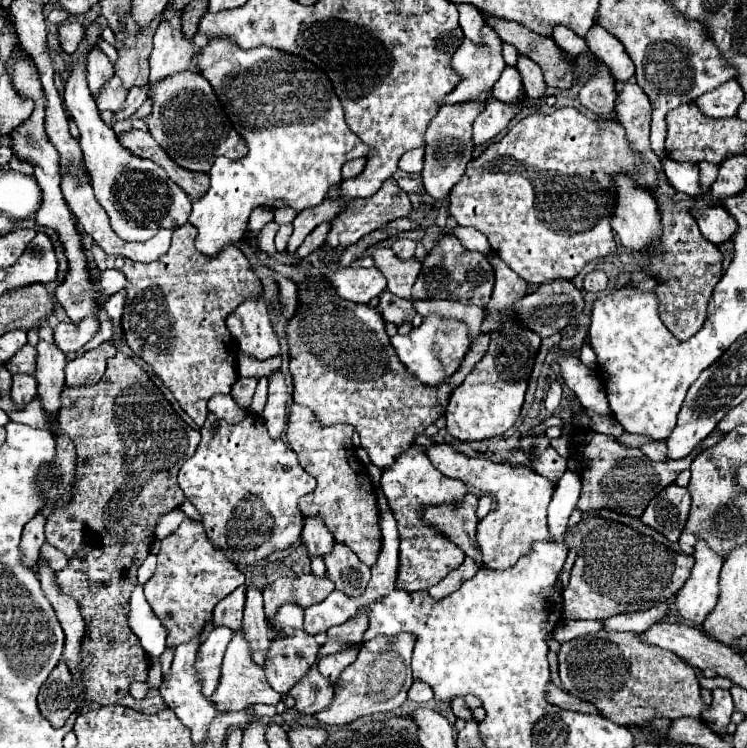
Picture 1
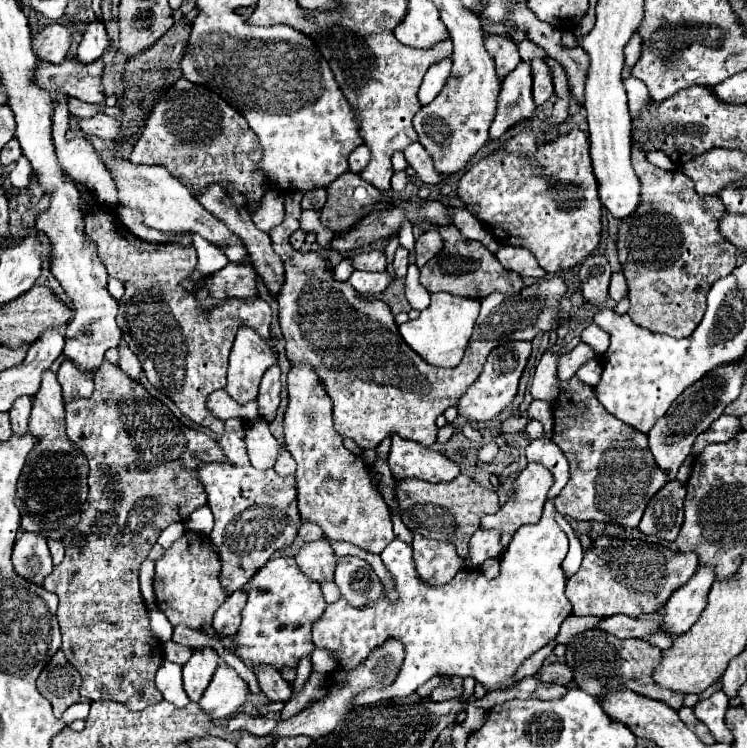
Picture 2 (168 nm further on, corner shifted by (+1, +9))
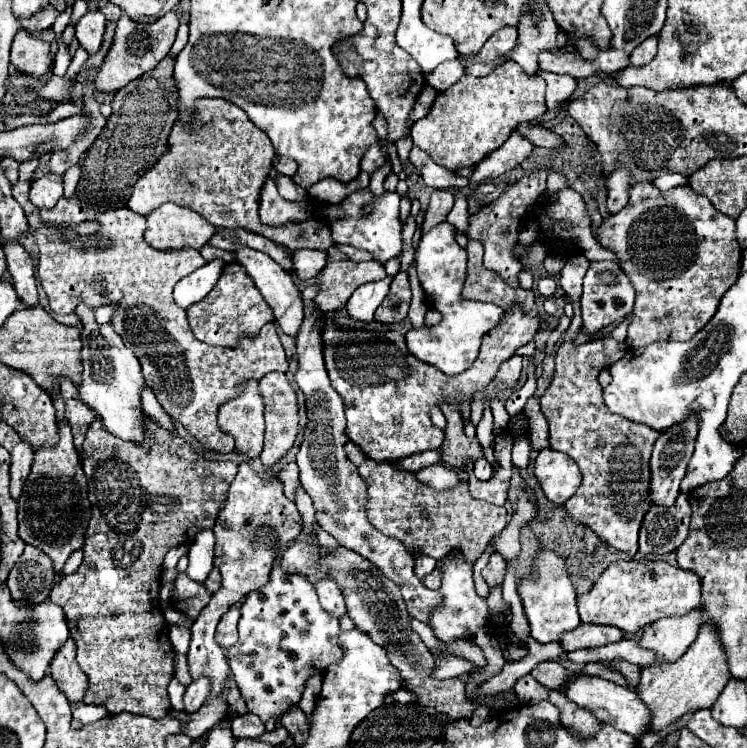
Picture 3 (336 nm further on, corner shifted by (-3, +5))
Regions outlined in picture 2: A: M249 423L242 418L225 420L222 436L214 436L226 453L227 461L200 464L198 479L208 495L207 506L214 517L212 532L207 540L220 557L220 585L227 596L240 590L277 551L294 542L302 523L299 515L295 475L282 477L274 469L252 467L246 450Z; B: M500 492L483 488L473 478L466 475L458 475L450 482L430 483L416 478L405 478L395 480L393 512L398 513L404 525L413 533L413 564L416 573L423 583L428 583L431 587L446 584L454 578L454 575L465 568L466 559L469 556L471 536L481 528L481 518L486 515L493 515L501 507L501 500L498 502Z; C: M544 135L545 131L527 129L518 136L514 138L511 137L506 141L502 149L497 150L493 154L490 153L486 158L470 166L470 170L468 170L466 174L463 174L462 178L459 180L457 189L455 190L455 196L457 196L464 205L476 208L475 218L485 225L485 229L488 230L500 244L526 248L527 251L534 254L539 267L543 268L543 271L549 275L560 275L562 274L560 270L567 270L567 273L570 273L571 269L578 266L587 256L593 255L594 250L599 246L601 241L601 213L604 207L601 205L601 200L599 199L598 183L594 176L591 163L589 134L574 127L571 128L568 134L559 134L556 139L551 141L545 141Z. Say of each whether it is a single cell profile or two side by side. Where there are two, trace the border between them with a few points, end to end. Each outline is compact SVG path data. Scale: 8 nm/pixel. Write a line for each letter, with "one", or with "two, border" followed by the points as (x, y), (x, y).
A: one
B: two, border (413, 533), (439, 541), (450, 541), (455, 551), (465, 560)
C: one

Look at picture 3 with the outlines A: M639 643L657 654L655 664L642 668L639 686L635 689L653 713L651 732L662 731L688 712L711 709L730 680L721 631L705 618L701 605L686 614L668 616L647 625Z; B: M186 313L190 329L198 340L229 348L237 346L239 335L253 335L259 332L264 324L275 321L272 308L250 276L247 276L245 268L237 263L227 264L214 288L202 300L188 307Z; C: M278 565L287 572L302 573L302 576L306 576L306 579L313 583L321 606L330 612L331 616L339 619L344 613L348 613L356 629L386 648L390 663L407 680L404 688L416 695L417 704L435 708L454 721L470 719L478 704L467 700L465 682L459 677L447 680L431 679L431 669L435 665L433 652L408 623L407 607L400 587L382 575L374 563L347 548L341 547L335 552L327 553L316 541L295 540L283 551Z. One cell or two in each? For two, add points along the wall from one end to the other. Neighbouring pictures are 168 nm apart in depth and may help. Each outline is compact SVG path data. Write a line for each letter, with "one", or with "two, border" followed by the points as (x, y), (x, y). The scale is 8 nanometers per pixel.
A: two, border (704, 617), (693, 641), (675, 660), (657, 661)
B: one
C: two, border (312, 582), (322, 576), (331, 576), (340, 589), (347, 612)

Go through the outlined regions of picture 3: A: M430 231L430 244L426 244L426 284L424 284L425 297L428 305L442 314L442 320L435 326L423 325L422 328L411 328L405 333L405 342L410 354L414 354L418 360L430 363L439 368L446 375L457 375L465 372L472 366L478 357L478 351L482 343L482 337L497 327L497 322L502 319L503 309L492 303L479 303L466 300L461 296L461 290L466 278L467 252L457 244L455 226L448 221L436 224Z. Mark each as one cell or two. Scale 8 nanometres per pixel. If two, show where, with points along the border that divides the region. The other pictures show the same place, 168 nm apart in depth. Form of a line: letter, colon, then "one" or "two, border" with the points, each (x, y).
A: one

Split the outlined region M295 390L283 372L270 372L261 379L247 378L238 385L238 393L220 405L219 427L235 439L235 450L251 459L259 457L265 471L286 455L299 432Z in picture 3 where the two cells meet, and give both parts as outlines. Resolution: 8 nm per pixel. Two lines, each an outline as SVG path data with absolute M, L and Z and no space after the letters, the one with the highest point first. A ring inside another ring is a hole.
M270 372L259 379L259 389L264 401L264 420L265 430L263 436L263 448L259 454L265 471L275 466L275 463L286 455L286 452L292 447L299 432L298 424L298 404L295 390L289 384L287 376L283 372Z
M247 378L238 385L238 393L220 405L219 427L235 439L235 450L251 459L259 457L265 430L264 401L259 379Z

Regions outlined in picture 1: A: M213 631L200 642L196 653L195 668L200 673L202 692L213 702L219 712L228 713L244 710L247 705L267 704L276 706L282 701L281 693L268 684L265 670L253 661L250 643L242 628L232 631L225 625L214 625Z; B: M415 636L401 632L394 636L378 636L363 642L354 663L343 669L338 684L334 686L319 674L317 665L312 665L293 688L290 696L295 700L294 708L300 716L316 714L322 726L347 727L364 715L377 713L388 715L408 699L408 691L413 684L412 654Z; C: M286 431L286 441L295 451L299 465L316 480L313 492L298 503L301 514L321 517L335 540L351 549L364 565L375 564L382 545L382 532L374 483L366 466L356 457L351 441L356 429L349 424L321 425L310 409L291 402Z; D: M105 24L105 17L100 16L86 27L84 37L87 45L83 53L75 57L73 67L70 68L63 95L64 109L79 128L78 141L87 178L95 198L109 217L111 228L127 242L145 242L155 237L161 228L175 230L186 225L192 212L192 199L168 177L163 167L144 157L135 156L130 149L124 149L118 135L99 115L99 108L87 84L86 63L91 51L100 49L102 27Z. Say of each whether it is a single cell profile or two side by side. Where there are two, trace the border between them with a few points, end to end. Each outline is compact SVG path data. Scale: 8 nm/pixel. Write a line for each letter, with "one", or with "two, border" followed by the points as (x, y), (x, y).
A: two, border (234, 631), (227, 643), (221, 661), (218, 685), (210, 695), (210, 698)
B: two, border (334, 686), (330, 704), (316, 714)
C: one
D: one

